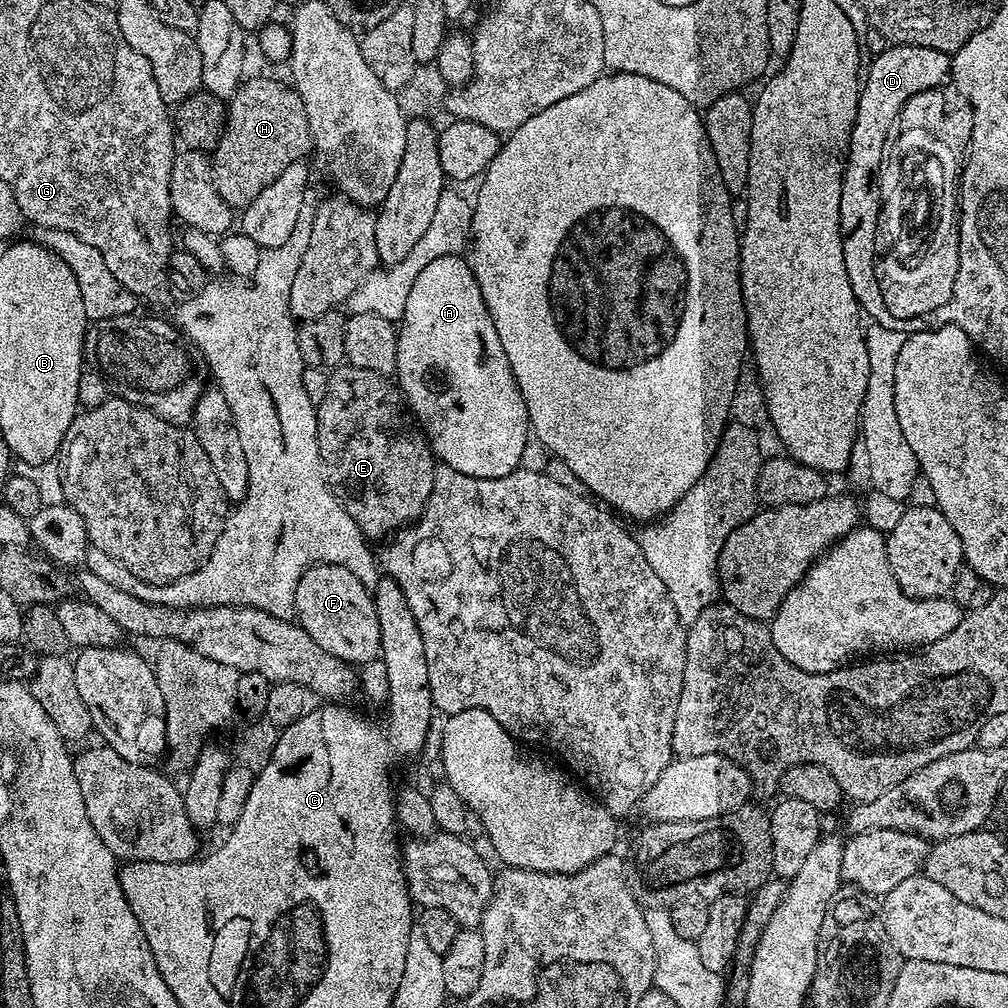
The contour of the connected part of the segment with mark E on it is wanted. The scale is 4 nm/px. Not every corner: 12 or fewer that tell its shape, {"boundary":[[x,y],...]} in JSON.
{"boundary":[[347,362],[316,405],[332,493],[369,541],[438,461],[399,387]]}

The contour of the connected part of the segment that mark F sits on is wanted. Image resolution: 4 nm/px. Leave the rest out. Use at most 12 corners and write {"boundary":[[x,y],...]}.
{"boundary":[[344,564],[302,574],[295,619],[334,658],[382,652],[369,585]]}

